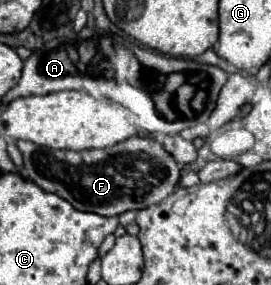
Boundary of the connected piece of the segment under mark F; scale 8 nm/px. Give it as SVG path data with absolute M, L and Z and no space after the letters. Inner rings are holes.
M134 136L106 150L52 150L18 140L24 156L24 172L42 190L66 198L76 210L118 216L126 210L142 210L170 196L180 180L180 166L166 154L164 146L152 138Z

